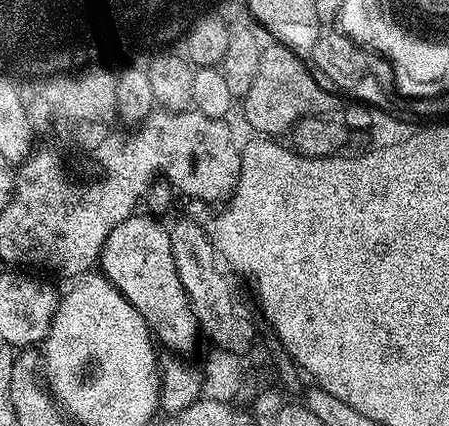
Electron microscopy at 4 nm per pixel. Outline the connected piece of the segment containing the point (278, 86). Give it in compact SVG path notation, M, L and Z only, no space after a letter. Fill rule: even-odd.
M272 43L264 50L254 87L242 98L244 117L257 129L260 135L280 135L295 130L308 118L327 118L341 112L342 104L331 88L319 85L315 72L303 57L287 45Z

